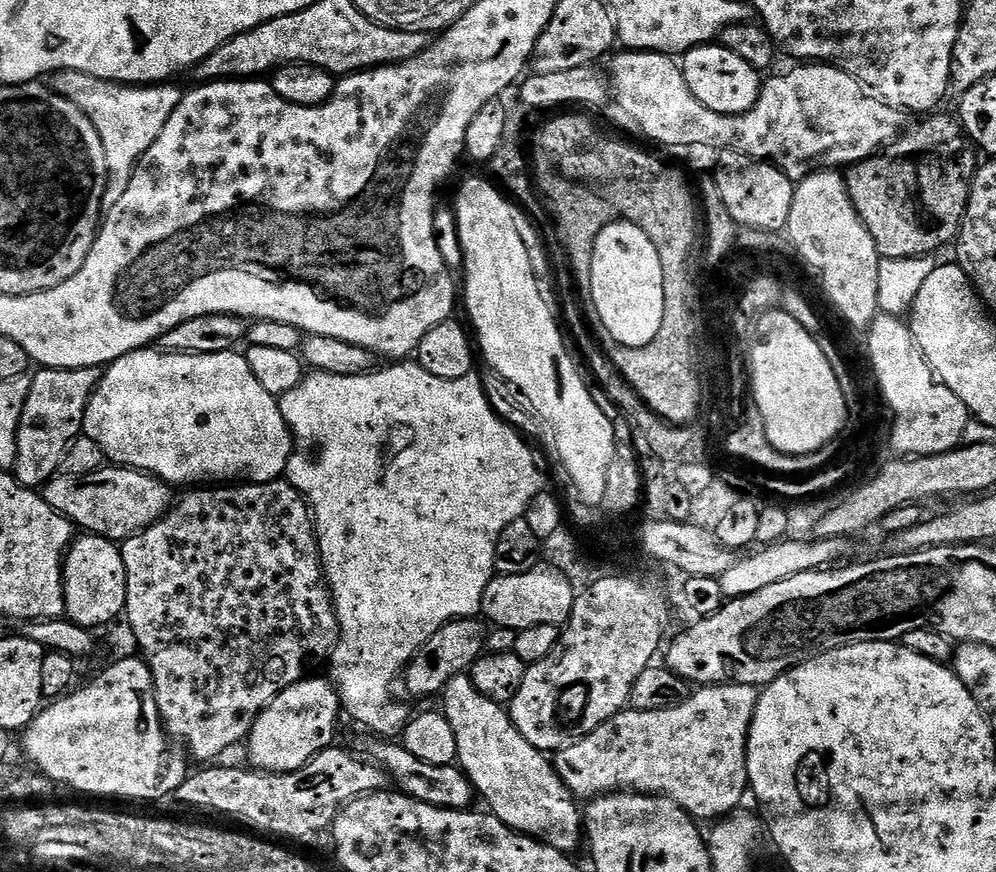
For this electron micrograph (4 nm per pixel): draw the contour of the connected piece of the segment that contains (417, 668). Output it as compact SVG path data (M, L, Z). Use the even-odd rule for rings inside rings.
M469 618L467 620L451 620L438 634L434 634L418 650L416 657L409 662L407 668L402 673L402 684L408 687L408 692L412 696L432 696L443 693L446 685L456 676L465 675L471 669L472 664L479 656L485 655L486 628L479 619Z

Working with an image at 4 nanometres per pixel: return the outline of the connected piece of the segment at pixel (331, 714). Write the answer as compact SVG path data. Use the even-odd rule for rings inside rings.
M305 678L296 684L291 684L260 711L254 726L248 731L246 749L248 748L248 756L252 759L253 769L279 774L293 772L306 766L306 762L313 760L322 750L333 747L335 740L332 739L336 736L336 723L339 722L340 716L342 717L340 696L331 679L311 680L311 678Z

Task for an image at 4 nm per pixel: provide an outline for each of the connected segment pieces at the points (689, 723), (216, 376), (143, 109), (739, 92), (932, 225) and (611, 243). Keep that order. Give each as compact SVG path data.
M710 684L697 687L689 695L686 702L666 710L646 710L643 712L637 708L629 707L625 711L614 714L614 718L602 722L602 726L598 726L598 730L586 734L586 738L582 738L577 744L566 746L561 752L555 753L556 773L560 775L562 782L572 792L572 795L584 802L591 802L598 796L615 794L621 790L631 790L636 794L651 794L670 798L678 807L686 810L689 816L697 822L705 822L704 820L715 822L723 817L731 816L733 812L743 805L740 803L744 800L744 792L746 796L750 788L748 782L748 731L752 725L754 710L760 701L760 694L761 689L754 684Z
M149 346L138 352L131 352L103 369L100 385L94 390L84 415L83 435L94 438L98 446L102 446L105 457L113 465L137 468L149 476L157 476L169 486L188 484L184 486L204 486L209 482L243 482L245 484L269 484L271 480L281 479L287 473L288 459L294 451L294 437L282 418L282 410L277 397L269 394L254 378L250 371L247 355L239 351L219 352L218 354L166 354Z
M62 70L54 72L50 77L50 87L62 98L74 102L86 118L98 130L98 138L102 138L102 150L106 150L106 170L108 185L104 191L105 209L114 206L126 194L126 186L130 186L130 178L134 174L140 156L154 146L158 134L162 134L162 126L174 114L182 92L175 88L175 83L165 82L151 86L129 86L114 84L102 78L94 78L90 74L82 74L78 70Z
M723 43L703 44L700 48L691 48L689 52L683 53L682 71L686 78L686 86L690 86L694 98L698 98L702 106L718 114L746 114L760 97L761 73L756 72L754 66L750 66L750 62L738 58L738 54L734 54L732 49Z
M940 114L921 119L924 120L921 124L909 127L868 160L851 165L844 176L854 210L858 210L858 218L870 230L870 238L874 238L874 246L883 259L931 256L939 253L943 244L951 245L959 237L964 211L968 208L968 191L978 167L978 152L953 117L951 120L936 115Z
M627 222L608 224L594 242L593 270L591 271L590 304L596 307L600 324L609 332L615 343L626 348L645 348L658 334L664 317L664 267L658 262L654 242L638 226Z

